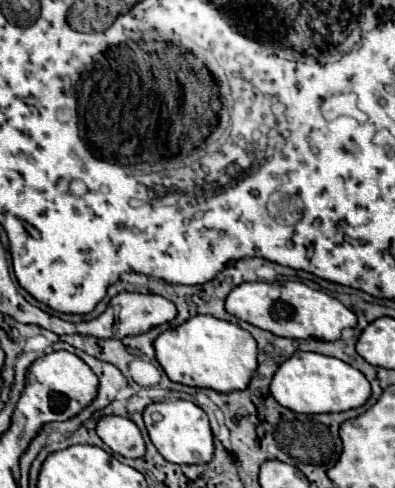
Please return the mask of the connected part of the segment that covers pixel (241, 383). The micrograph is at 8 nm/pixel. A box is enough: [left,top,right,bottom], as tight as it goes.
[154,314,256,392]

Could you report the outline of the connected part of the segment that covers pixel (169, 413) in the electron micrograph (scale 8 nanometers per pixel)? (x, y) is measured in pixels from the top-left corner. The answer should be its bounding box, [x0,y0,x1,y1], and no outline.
[144,400,214,464]

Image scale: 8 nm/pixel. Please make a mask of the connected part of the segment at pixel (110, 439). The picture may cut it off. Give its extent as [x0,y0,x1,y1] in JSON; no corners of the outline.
[96,414,146,458]

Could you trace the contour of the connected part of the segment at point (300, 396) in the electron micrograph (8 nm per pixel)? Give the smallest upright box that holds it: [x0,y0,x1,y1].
[270,352,370,414]

